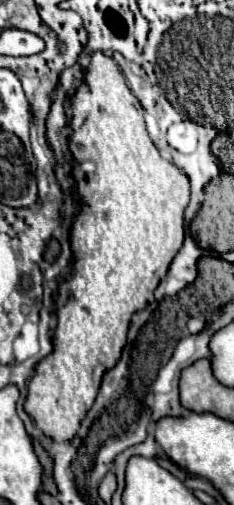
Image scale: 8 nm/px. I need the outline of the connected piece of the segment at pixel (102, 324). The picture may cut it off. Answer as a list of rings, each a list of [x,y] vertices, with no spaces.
[[[97,51],[91,55],[85,79],[71,97],[69,125],[73,129],[71,143],[81,145],[81,161],[89,159],[97,167],[87,185],[81,189],[81,209],[71,225],[73,273],[59,283],[55,297],[57,329],[53,335],[53,351],[39,361],[29,381],[25,411],[35,419],[37,427],[55,441],[69,441],[93,405],[101,377],[121,357],[133,311],[143,309],[151,299],[159,279],[167,273],[173,255],[183,245],[183,211],[189,203],[189,177],[165,161],[153,145],[145,121],[143,107],[127,87],[125,77],[113,57]]]

